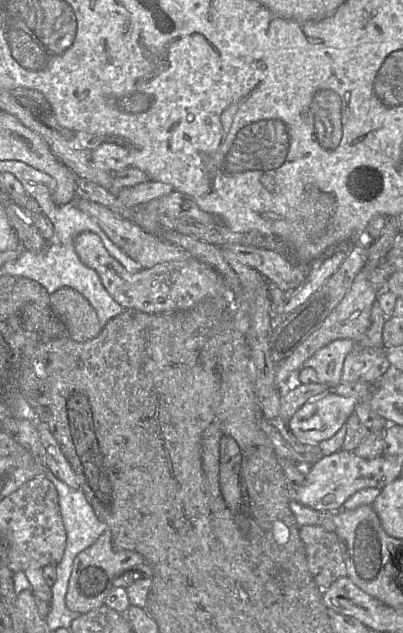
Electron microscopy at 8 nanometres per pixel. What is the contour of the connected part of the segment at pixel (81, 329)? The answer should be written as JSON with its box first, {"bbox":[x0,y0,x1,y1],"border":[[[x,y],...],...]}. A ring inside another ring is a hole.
{"bbox":[49,287,101,342],"border":[[[62,287],[49,296],[50,307],[65,325],[67,335],[76,342],[94,339],[101,332],[95,309],[78,291]]]}

